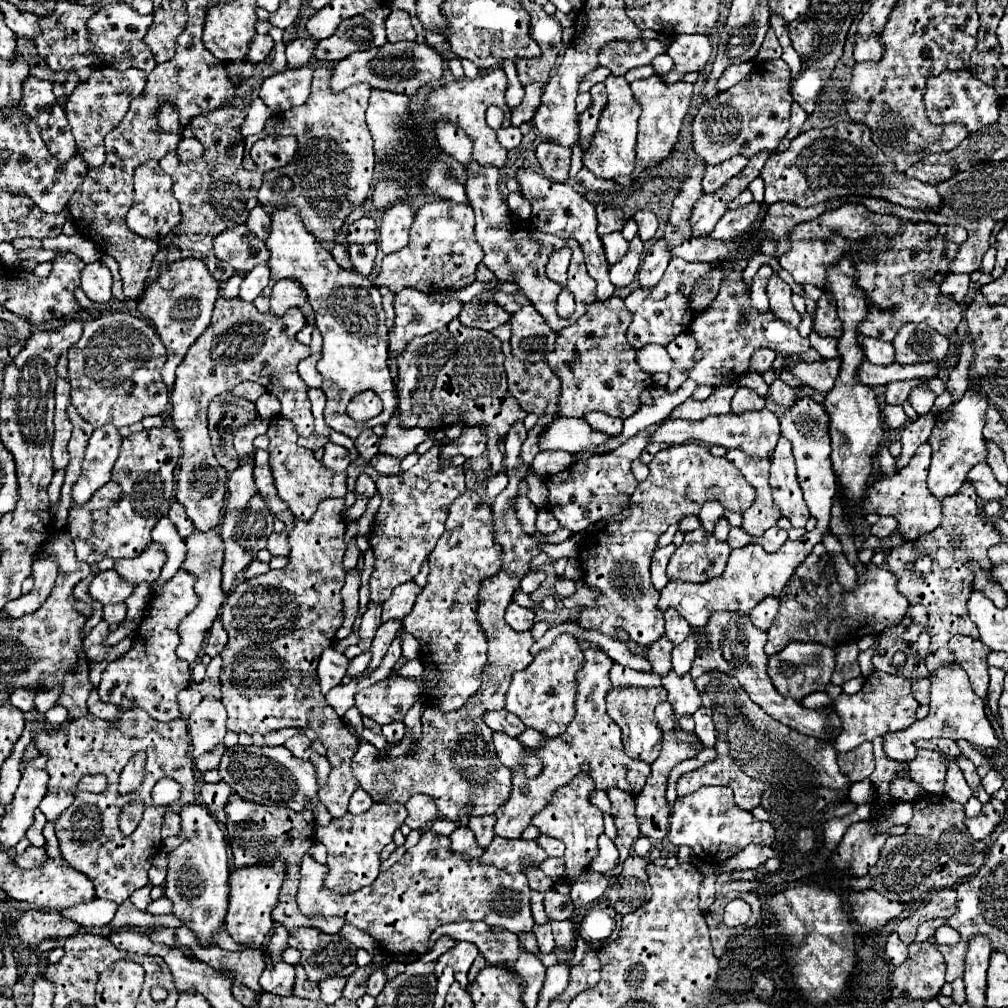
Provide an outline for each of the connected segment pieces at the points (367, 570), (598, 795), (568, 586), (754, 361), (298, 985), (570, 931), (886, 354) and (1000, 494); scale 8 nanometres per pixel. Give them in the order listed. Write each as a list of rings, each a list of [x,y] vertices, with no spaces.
[[[369,549],[364,555],[364,569],[361,573],[361,586],[366,585],[370,579],[371,573],[373,572],[373,551]]]
[[[595,791],[595,793],[591,795],[591,801],[593,801],[593,805],[599,807],[603,813],[611,813],[611,801],[609,801],[609,797],[607,797],[605,791]]]
[[[559,579],[555,583],[555,593],[565,599],[565,597],[571,597],[575,593],[575,583],[573,581],[567,581],[567,579]]]
[[[757,349],[757,353],[753,353],[753,357],[751,357],[749,371],[755,371],[755,373],[769,371],[773,361],[775,361],[775,357],[777,357],[777,353],[773,353],[771,349]]]
[[[295,965],[297,977],[295,977],[295,985],[293,985],[293,995],[297,997],[307,997],[307,999],[319,999],[319,987],[317,983],[309,981],[309,977],[305,975],[305,969],[301,965]]]
[[[567,919],[567,921],[553,921],[551,925],[553,925],[555,945],[561,949],[571,949],[579,937],[579,933],[575,931],[575,923]]]
[[[863,337],[861,339],[861,347],[865,351],[867,361],[871,361],[875,365],[889,365],[889,363],[895,361],[893,343],[887,343],[887,341],[881,341],[881,339]]]
[[[977,463],[969,473],[967,473],[969,481],[973,481],[975,489],[977,489],[977,495],[985,501],[991,501],[991,499],[1005,499],[1007,497],[1007,489],[1005,485],[1001,485],[995,477],[993,477],[993,471],[989,469],[989,465],[985,463]]]

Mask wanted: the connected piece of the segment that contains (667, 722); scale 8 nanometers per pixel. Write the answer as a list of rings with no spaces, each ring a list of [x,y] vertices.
[[[667,701],[657,705],[655,719],[657,719],[659,727],[663,729],[663,733],[667,733],[667,731],[671,731],[675,727],[675,715],[673,715],[673,709],[671,709],[671,705]]]

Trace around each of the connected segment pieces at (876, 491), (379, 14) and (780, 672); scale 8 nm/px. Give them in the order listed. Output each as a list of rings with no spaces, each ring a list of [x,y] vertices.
[[[929,443],[921,445],[915,455],[911,457],[909,465],[901,469],[895,477],[889,479],[879,479],[871,483],[871,487],[865,493],[861,513],[873,513],[877,511],[879,515],[893,515],[899,521],[899,531],[907,541],[915,541],[923,533],[933,531],[941,523],[941,501],[935,499],[929,489],[927,489],[927,469],[931,461],[931,449]]]
[[[387,7],[365,11],[357,17],[345,19],[333,37],[317,43],[315,57],[327,61],[339,61],[351,55],[353,51],[365,51],[373,47],[381,47],[387,43],[385,37],[385,19],[391,11]]]
[[[789,643],[781,653],[775,653],[773,657],[769,657],[767,663],[767,673],[775,685],[775,689],[783,695],[783,697],[791,697],[801,701],[803,697],[807,697],[813,691],[825,691],[833,667],[835,667],[835,649],[821,645],[821,643]]]

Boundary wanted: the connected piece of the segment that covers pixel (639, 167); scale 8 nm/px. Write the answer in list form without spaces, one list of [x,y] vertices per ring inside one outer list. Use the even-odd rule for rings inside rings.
[[[651,75],[649,79],[633,81],[631,91],[633,91],[635,101],[641,105],[639,135],[637,135],[637,147],[635,147],[637,165],[635,165],[635,171],[631,175],[621,175],[621,177],[615,179],[621,185],[629,185],[629,181],[637,179],[647,165],[653,165],[653,163],[665,159],[671,153],[671,149],[677,141],[677,135],[679,135],[679,129],[681,129],[681,121],[683,121],[683,117],[689,109],[689,99],[691,99],[691,93],[693,93],[693,85],[689,85],[689,83],[667,85],[667,83],[663,83],[663,79],[659,75]]]

